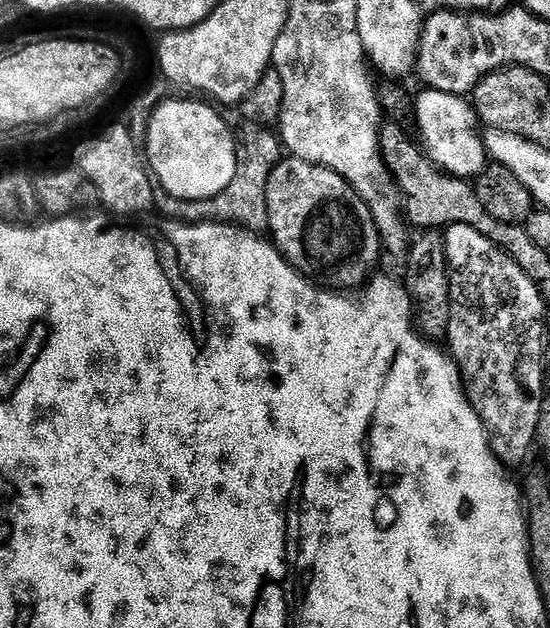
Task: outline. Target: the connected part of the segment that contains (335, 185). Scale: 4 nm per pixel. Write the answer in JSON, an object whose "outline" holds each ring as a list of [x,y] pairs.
{"outline":[[[282,158],[275,170],[271,170],[271,178],[267,178],[265,193],[269,215],[268,235],[287,263],[310,284],[334,294],[349,294],[352,288],[360,289],[374,275],[373,267],[383,257],[381,235],[363,198],[339,174],[305,160]]]}

